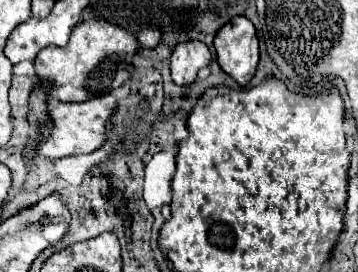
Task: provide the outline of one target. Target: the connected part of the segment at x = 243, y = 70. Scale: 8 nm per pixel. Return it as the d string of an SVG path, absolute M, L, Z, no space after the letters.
M234 16L216 32L214 48L220 68L238 84L246 86L258 64L258 36L246 16Z

